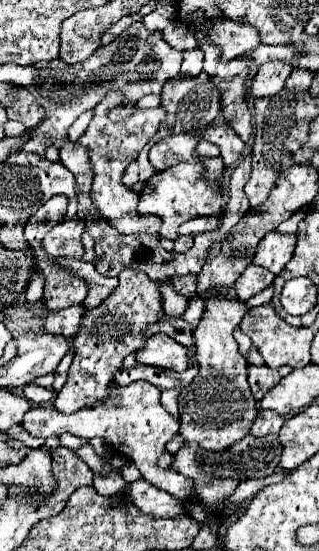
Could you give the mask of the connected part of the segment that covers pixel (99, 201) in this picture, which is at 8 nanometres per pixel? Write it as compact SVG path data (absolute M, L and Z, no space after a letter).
M110 90L106 98L94 108L94 118L88 126L88 130L80 136L80 144L88 150L88 160L94 172L92 180L92 202L102 218L106 218L120 234L134 234L134 232L152 232L154 236L160 236L158 230L162 226L162 220L158 216L150 214L138 214L138 194L122 184L124 170L132 160L136 160L138 152L150 142L150 138L156 134L158 124L166 118L164 108L150 108L150 110L138 110L120 122L110 122L108 112L124 102L124 96L118 90Z

